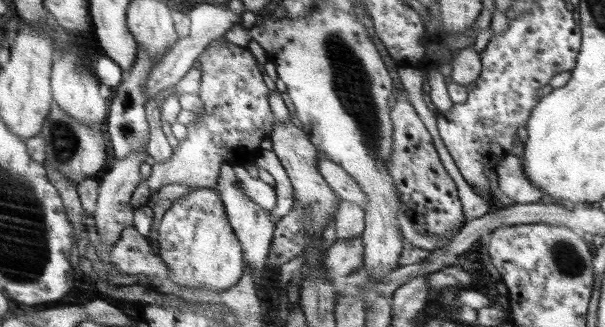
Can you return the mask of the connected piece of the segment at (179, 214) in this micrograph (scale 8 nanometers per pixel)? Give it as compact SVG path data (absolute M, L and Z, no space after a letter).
M192 187L187 195L175 200L165 211L161 220L157 253L169 266L168 277L177 285L189 288L205 288L209 291L223 292L237 285L245 272L246 259L243 258L243 246L226 216L226 207L220 195L213 188Z

